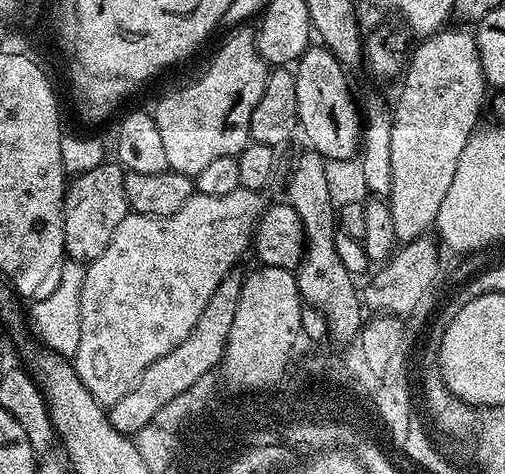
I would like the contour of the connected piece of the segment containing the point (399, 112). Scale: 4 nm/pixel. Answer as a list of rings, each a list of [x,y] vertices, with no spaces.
[[[446,26],[434,31],[420,40],[409,59],[409,68],[405,71],[405,80],[401,83],[401,92],[397,103],[392,104],[393,124],[391,125],[391,187],[387,202],[391,209],[391,222],[395,227],[398,244],[404,245],[412,239],[420,239],[425,231],[434,226],[439,208],[443,206],[443,197],[455,181],[455,169],[459,169],[459,157],[467,149],[467,141],[478,130],[481,119],[481,106],[486,106],[487,84],[479,61],[477,37],[472,30],[464,26]]]

